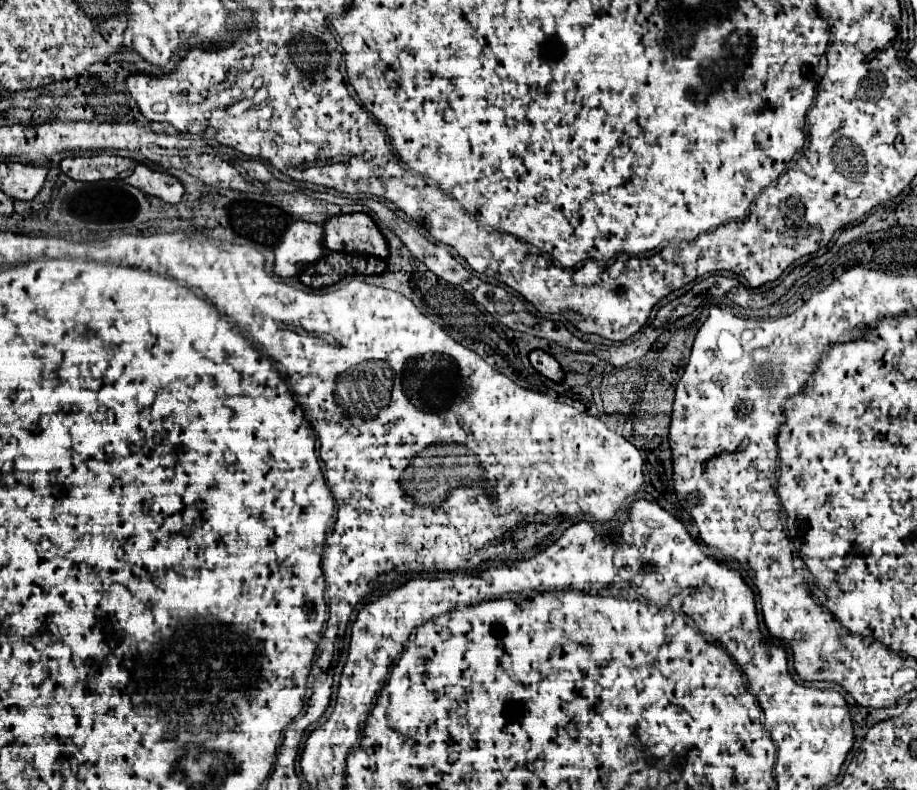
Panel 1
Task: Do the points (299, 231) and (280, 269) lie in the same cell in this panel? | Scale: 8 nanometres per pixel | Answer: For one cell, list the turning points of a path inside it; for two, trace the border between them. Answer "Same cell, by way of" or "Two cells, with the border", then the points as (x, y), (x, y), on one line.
Same cell, by way of (290, 233)

